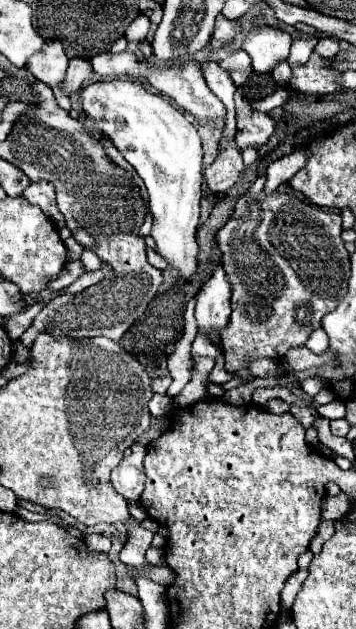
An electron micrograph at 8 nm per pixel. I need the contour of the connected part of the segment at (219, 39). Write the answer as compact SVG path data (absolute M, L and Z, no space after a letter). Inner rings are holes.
M218 17L216 29L214 29L214 35L212 35L212 49L220 49L226 41L232 39L234 33L236 33L236 23L228 21L226 17Z

